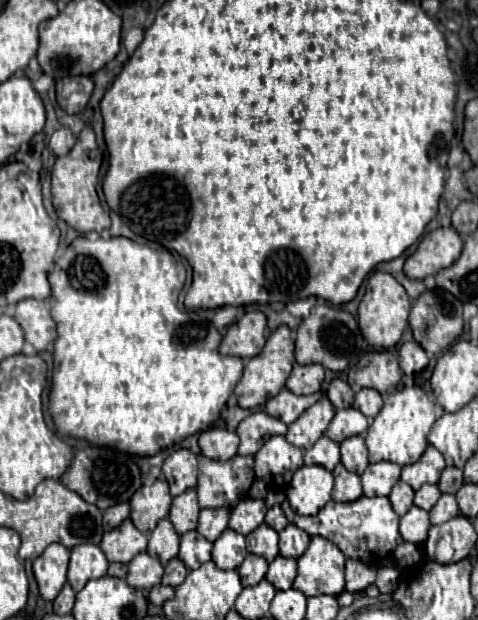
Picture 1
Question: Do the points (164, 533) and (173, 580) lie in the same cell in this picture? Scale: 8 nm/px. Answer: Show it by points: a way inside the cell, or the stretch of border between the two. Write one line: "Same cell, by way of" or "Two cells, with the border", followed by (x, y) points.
Two cells, with the border (164, 567), (169, 563), (169, 560), (171, 560), (171, 558), (178, 557)

